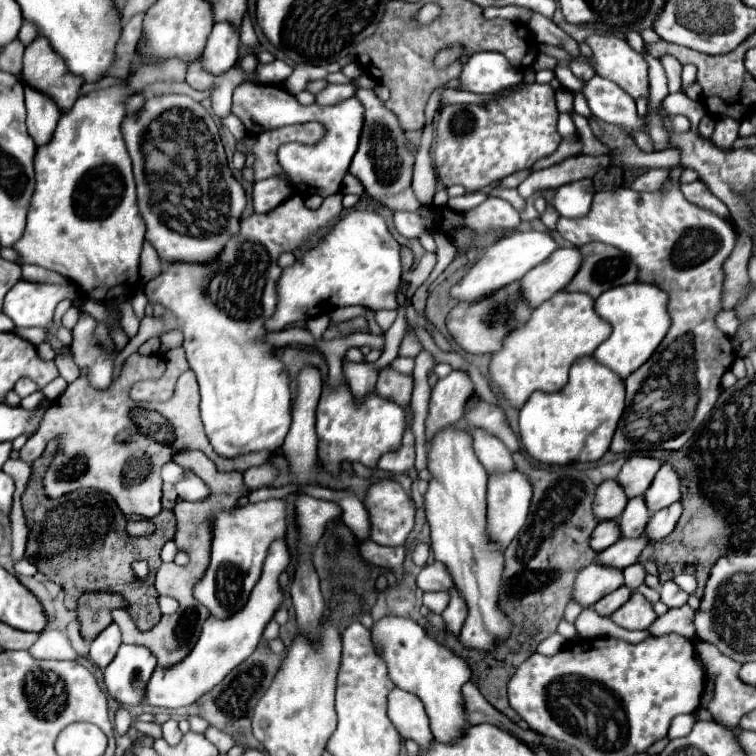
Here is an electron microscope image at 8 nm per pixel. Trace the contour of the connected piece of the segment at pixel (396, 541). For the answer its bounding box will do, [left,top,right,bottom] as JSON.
[365,480,415,546]

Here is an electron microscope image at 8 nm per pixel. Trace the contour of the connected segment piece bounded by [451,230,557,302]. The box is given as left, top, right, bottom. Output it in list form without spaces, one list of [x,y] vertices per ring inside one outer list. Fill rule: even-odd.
[[[529,230],[529,232],[513,232],[509,236],[503,236],[493,246],[489,246],[483,252],[483,256],[461,278],[461,282],[451,288],[451,296],[459,302],[461,300],[471,300],[471,302],[481,300],[483,296],[523,278],[531,268],[541,264],[553,250],[557,250],[557,244],[551,240],[551,236],[547,232]]]

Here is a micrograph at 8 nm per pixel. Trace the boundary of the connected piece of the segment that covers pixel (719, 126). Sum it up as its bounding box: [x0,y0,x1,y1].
[713,118,741,148]

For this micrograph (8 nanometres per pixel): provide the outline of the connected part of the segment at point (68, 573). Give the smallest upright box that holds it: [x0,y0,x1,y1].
[23,442,175,630]

